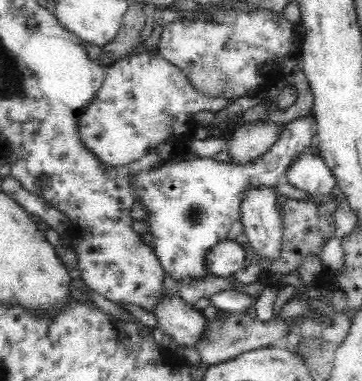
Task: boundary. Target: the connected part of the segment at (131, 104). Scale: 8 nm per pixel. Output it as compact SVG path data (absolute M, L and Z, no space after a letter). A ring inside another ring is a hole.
M145 52L141 56L128 54L106 68L103 85L95 92L94 99L78 120L79 139L103 164L119 167L139 160L148 149L156 151L160 144L179 137L185 128L194 125L192 117L199 110L220 111L227 105L224 98L213 98L199 93L179 67L157 56L155 52Z

